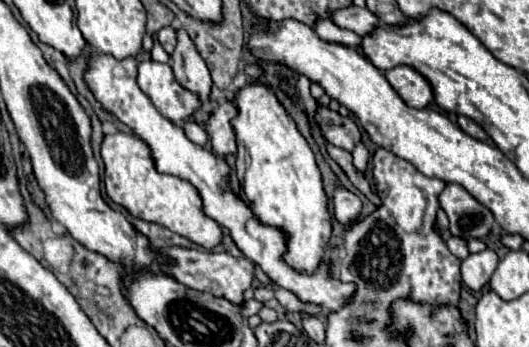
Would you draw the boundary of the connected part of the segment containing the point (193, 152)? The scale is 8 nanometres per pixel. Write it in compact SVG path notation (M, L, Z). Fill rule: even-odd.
M95 52L89 56L83 78L85 78L85 84L89 86L91 94L103 106L103 110L113 114L119 122L127 124L133 130L133 134L149 146L155 168L159 172L179 176L197 188L201 202L203 202L203 214L213 218L221 228L229 230L229 236L233 238L235 246L243 252L243 256L249 258L253 264L257 264L277 286L293 292L301 302L323 306L329 312L341 310L345 304L349 304L349 300L353 300L355 284L333 278L331 276L333 262L321 260L319 268L313 274L305 274L305 272L297 272L283 260L283 256L287 252L287 234L281 228L261 224L255 218L251 208L231 188L231 178L229 178L231 168L223 158L215 156L211 150L205 150L199 144L193 144L187 138L183 124L175 124L155 110L151 100L137 86L137 64L139 64L137 58L117 60L109 54L101 54L101 52Z

